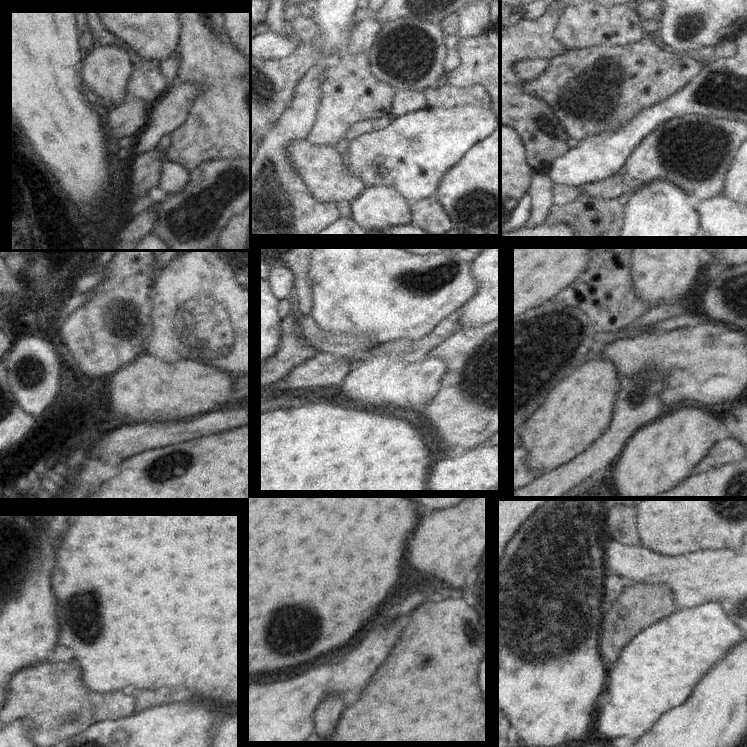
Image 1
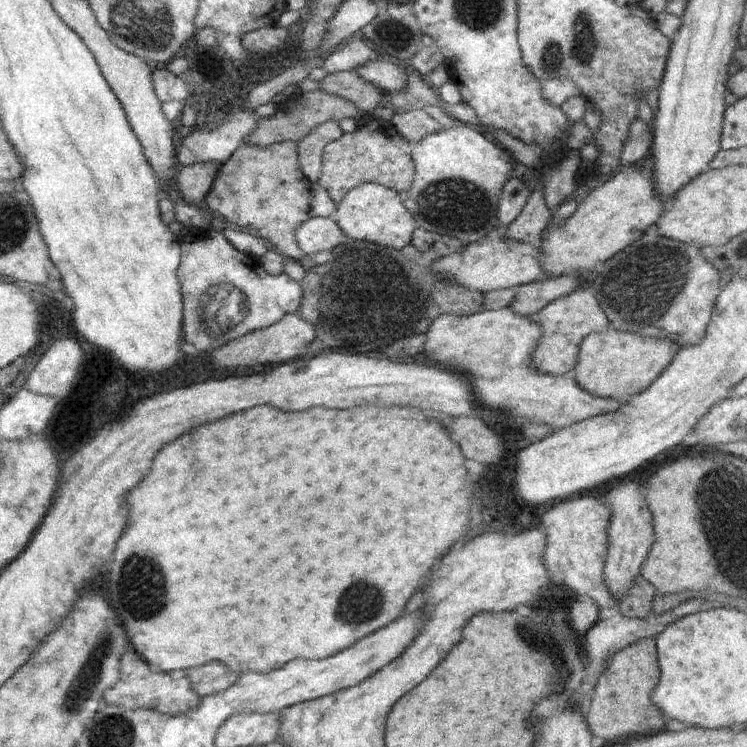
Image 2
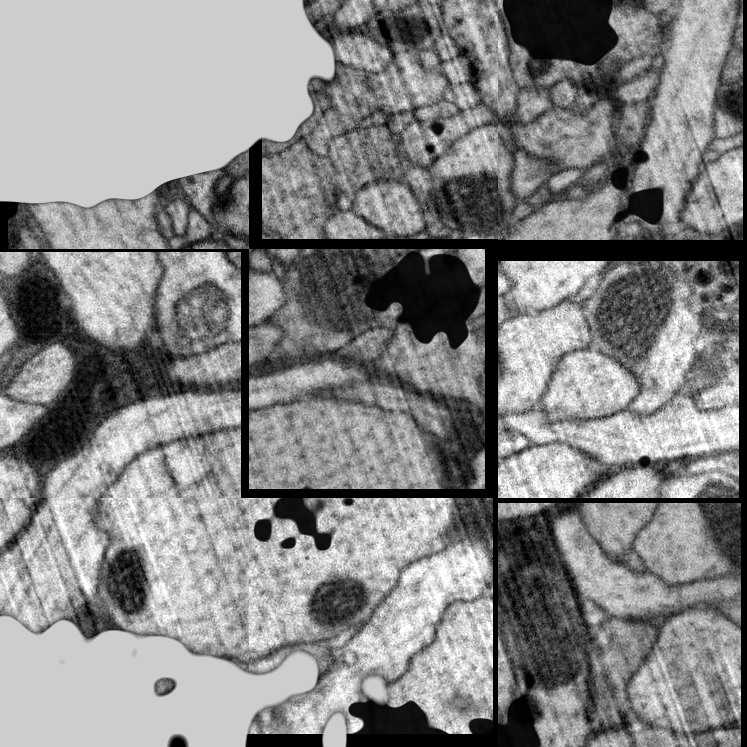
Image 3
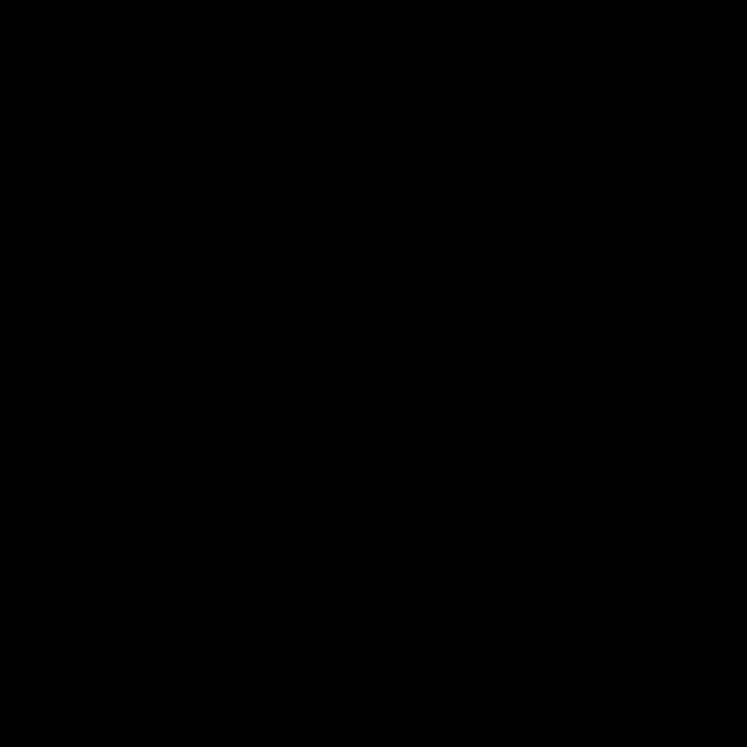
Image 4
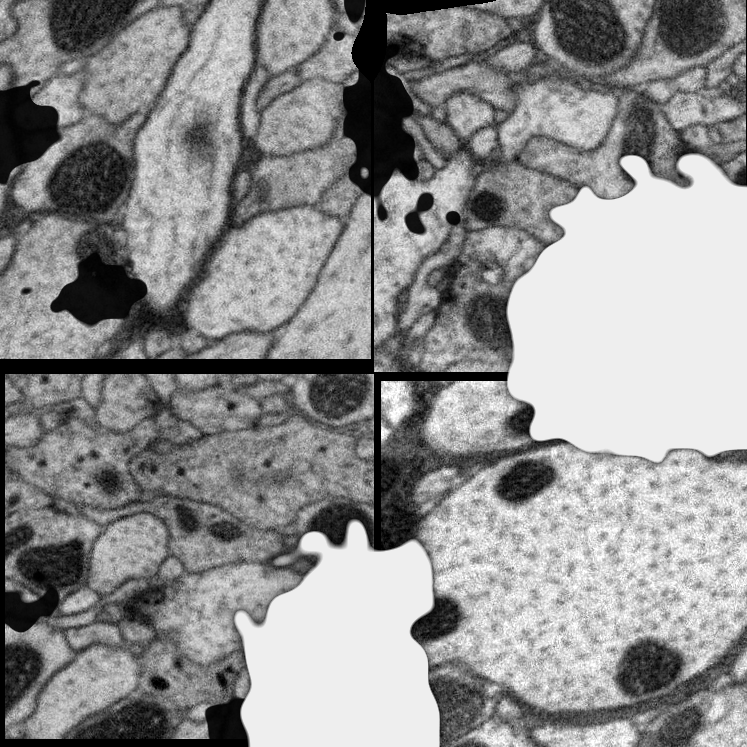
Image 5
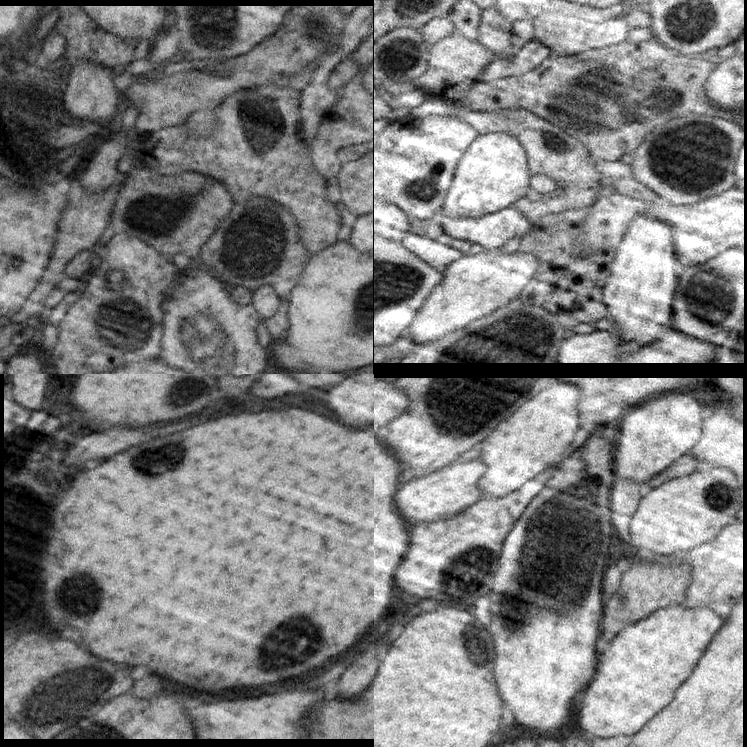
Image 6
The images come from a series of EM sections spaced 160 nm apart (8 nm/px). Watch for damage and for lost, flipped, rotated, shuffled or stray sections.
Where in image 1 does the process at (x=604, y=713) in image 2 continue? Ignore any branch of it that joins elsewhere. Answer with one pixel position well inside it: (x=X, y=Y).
(x=642, y=605)

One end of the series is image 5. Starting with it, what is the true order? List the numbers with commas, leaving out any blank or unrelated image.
5, 6, 1, 3, 2

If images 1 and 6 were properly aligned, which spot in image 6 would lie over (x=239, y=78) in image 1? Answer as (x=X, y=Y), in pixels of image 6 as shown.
(x=226, y=72)

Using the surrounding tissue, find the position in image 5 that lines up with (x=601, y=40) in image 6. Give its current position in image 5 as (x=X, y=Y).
(x=235, y=416)

